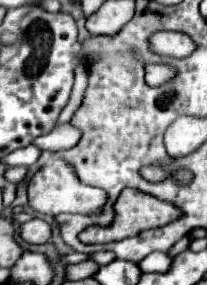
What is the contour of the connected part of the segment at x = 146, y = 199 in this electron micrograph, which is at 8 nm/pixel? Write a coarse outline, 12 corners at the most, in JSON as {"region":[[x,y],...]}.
{"region":[[134,188],[122,190],[108,228],[86,228],[84,244],[118,242],[182,216]]}

